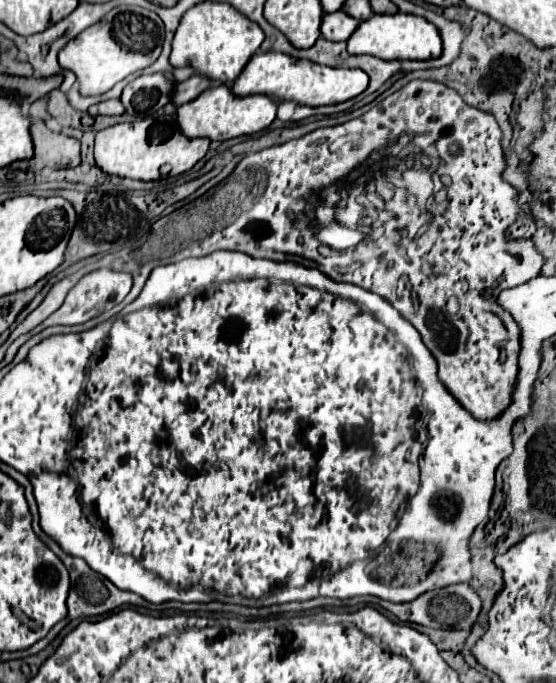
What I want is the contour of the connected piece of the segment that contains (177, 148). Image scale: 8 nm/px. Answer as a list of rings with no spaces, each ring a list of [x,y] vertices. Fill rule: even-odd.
[[[143,118],[135,122],[115,124],[95,134],[95,164],[105,174],[115,174],[121,178],[135,180],[159,180],[159,168],[163,164],[171,166],[169,176],[183,174],[191,170],[209,150],[207,138],[187,138],[175,124],[175,120],[155,120]]]

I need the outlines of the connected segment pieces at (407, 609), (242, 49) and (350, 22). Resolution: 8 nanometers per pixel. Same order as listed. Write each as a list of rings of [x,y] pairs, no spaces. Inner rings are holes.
[[[453,584],[453,586],[447,586],[447,588],[427,590],[419,598],[415,598],[411,602],[403,602],[403,604],[385,602],[385,600],[379,600],[379,598],[375,598],[375,604],[383,606],[391,614],[395,614],[401,622],[413,622],[413,624],[421,624],[421,626],[429,626],[429,628],[459,628],[459,626],[465,626],[465,630],[469,630],[473,626],[473,622],[477,620],[477,614],[481,610],[479,596],[469,586],[463,586],[463,584]]]
[[[201,2],[187,10],[173,38],[173,50],[169,56],[171,66],[191,66],[197,74],[221,84],[231,84],[241,74],[249,58],[259,50],[263,42],[263,30],[247,20],[241,12],[221,2]]]
[[[337,10],[333,14],[325,14],[323,22],[321,22],[321,36],[325,40],[331,42],[339,42],[339,40],[347,40],[353,30],[357,28],[357,20],[351,18],[349,14],[345,14],[343,10]]]

